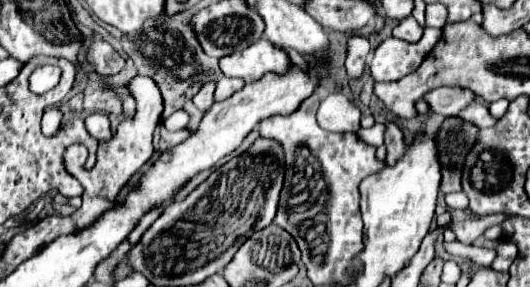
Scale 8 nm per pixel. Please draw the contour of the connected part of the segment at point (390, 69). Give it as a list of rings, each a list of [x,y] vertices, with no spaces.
[[[427,27],[423,37],[417,43],[401,41],[397,37],[385,39],[373,53],[369,69],[375,81],[397,81],[409,73],[413,73],[433,45],[439,41],[441,29]]]

